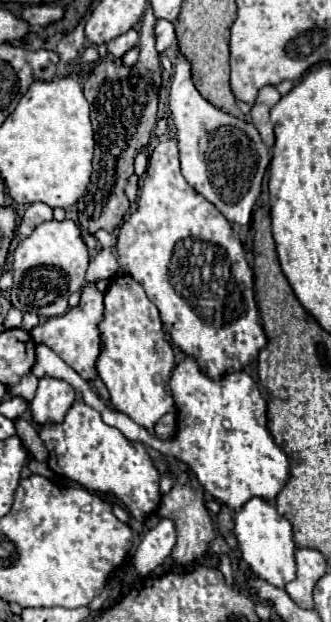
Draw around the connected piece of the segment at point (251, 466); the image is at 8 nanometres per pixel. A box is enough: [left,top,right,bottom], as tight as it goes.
[31,344,289,510]

